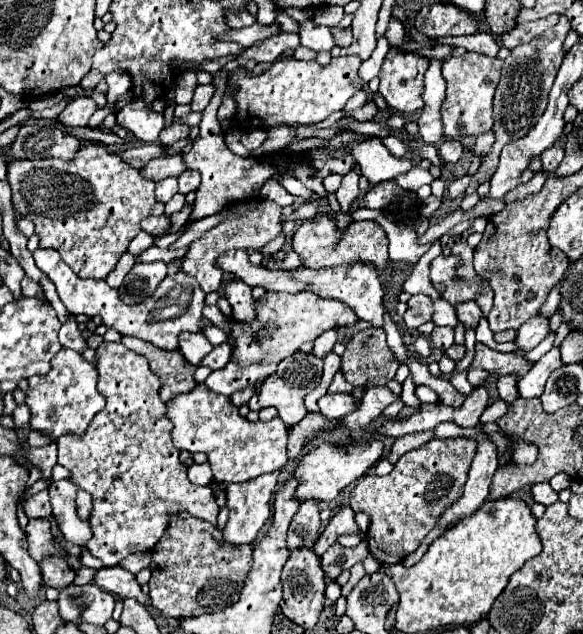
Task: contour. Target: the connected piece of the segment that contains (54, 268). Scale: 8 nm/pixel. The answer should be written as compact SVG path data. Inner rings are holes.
M37 249L33 253L37 267L55 283L57 293L67 307L69 313L73 315L99 315L103 319L103 325L107 329L115 329L121 335L131 335L139 337L143 341L151 341L153 345L159 345L163 349L177 349L177 335L181 331L199 331L199 323L203 319L201 309L205 295L199 295L199 283L193 277L187 277L181 269L167 273L167 277L159 283L157 291L147 297L145 301L137 305L125 305L119 299L119 293L111 289L105 281L95 281L95 279L81 279L77 277L67 263L59 257L55 249Z

